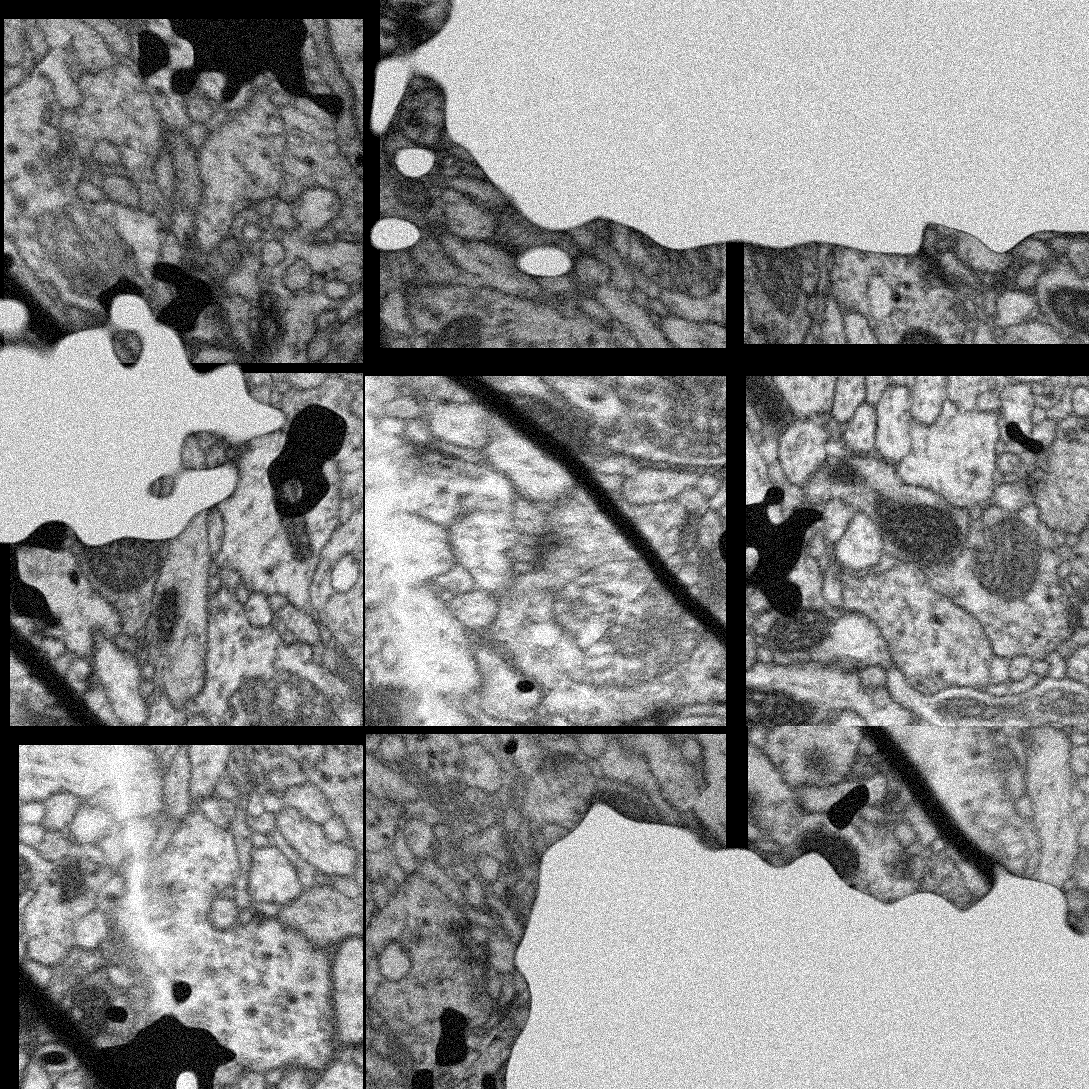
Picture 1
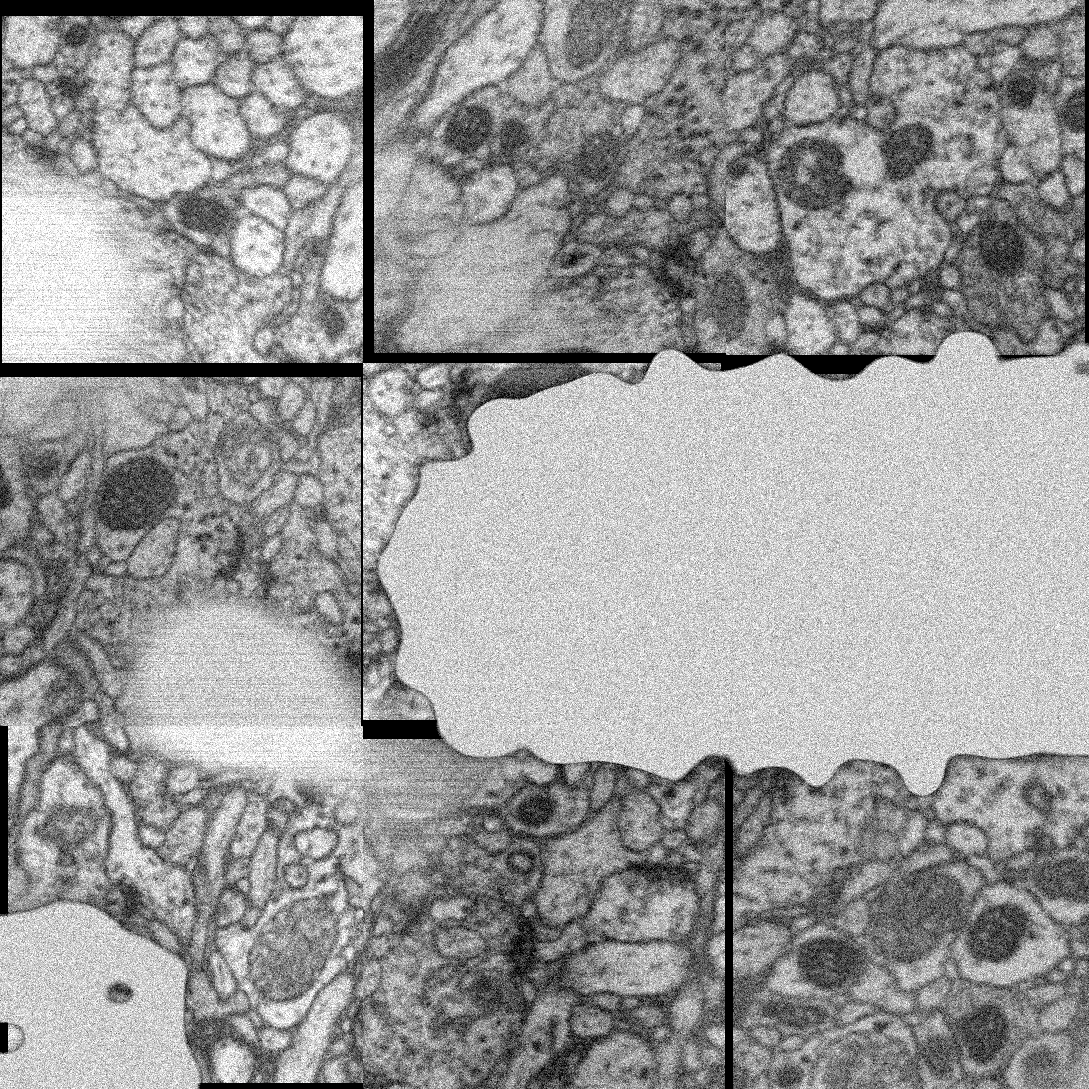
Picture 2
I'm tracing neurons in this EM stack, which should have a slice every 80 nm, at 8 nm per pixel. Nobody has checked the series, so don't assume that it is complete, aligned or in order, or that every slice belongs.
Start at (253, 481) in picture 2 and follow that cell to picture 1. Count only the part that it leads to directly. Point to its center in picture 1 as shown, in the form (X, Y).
(482, 770)

